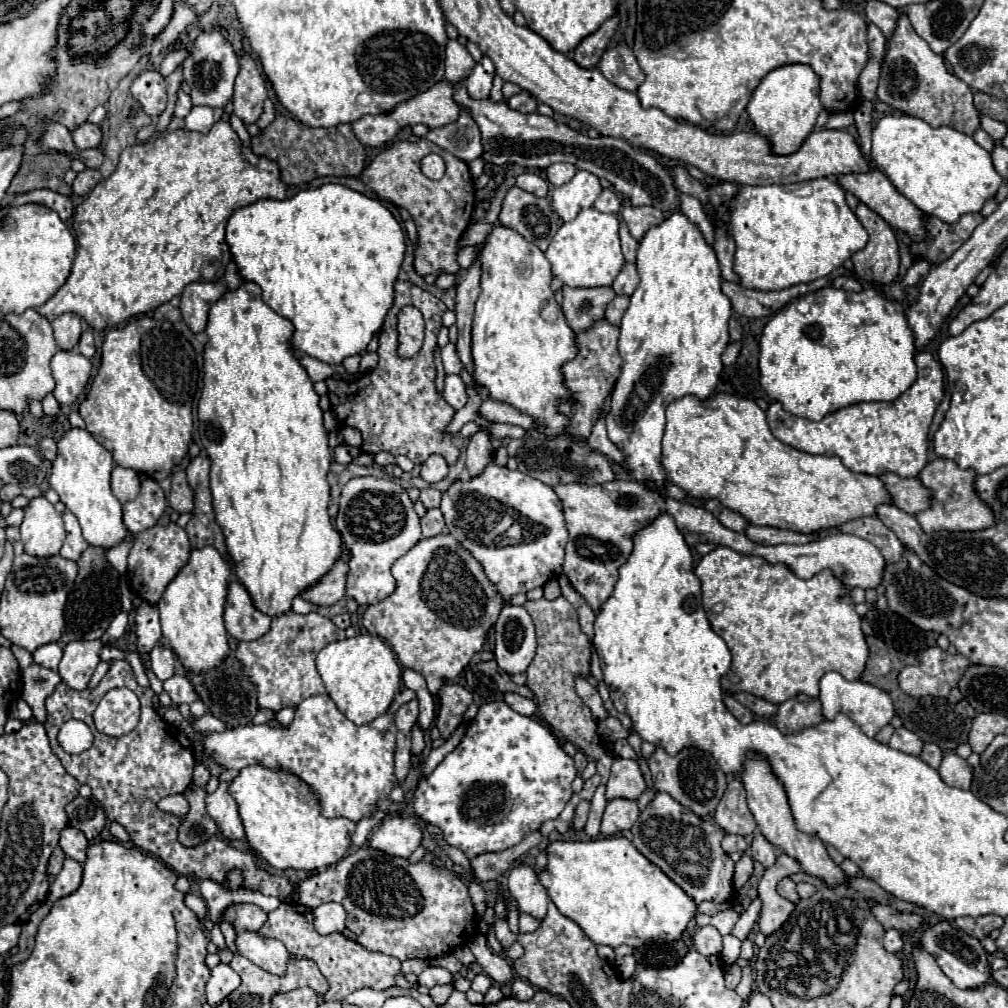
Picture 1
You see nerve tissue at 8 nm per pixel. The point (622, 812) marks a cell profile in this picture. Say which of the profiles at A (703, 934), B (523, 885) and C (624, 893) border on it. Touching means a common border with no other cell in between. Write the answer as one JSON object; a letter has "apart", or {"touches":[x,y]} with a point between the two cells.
{"A":"apart","B":"apart","C":{"touches":[610,835]}}

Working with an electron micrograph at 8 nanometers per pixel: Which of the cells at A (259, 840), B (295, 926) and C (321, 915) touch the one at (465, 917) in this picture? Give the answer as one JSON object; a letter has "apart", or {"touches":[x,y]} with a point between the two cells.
{"A":{"touches":[328,866]},"B":{"touches":[378,951]},"C":{"touches":[335,902]}}

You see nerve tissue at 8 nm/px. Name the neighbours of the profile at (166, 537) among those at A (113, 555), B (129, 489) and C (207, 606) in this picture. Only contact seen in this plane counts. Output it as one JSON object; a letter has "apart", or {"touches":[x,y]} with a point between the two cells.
{"A":{"touches":[127,557]},"B":"apart","C":{"touches":[174,576]}}

